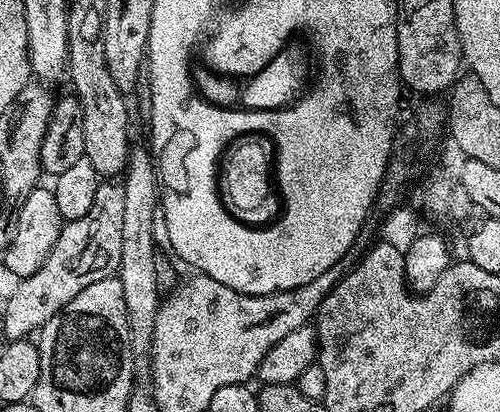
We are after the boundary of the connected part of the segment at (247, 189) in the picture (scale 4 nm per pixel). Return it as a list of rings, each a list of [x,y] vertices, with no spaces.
[[[241,128],[241,132],[233,132],[233,136],[221,140],[217,156],[213,156],[213,200],[225,212],[225,220],[233,220],[245,232],[273,232],[273,228],[285,224],[289,196],[285,196],[285,184],[281,184],[281,144],[277,144],[277,132],[273,128]]]

